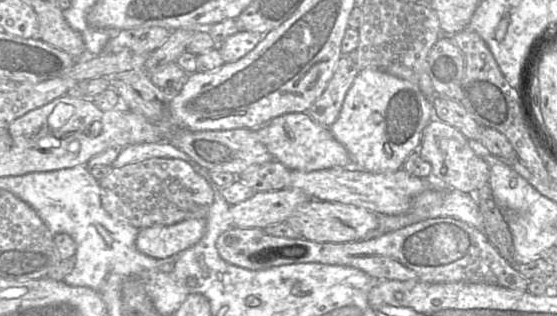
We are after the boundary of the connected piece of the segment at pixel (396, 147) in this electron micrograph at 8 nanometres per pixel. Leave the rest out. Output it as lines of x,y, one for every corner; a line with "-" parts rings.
364,69
362,71
359,71
358,75
355,77
352,86
350,87
345,96
342,108
340,110
340,114
336,119
336,121
329,127
329,130
333,135
333,137
338,142
340,142
348,151
352,167
362,171
375,172
375,173
393,172
403,168
404,162
406,161
408,156
411,153
418,151
422,141
423,130
430,123
431,120
439,120
439,119
433,119
432,102
422,94
420,89
415,84
405,79
401,79
391,74
385,73
383,71

